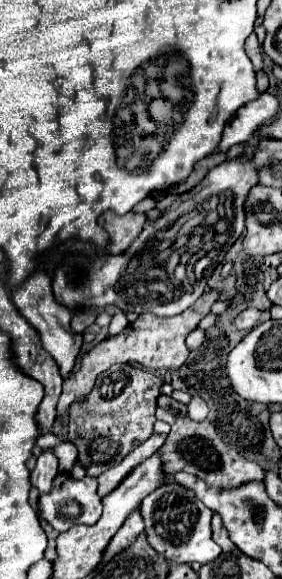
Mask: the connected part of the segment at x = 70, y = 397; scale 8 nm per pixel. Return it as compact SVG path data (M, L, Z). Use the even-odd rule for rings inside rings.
M208 291L204 293L192 307L188 307L184 313L176 315L176 317L154 317L152 313L142 313L134 325L128 325L120 335L116 337L108 337L104 339L100 345L96 345L92 351L88 351L82 357L82 365L76 373L72 373L72 377L68 377L64 381L64 389L58 401L58 413L66 413L68 407L76 401L86 397L96 381L96 375L100 375L102 371L106 371L110 365L114 364L138 364L148 369L178 369L180 365L186 363L188 359L188 351L184 351L184 339L188 333L192 333L200 319L208 315L212 303L218 299L216 291Z

